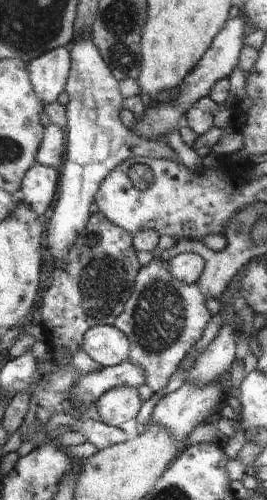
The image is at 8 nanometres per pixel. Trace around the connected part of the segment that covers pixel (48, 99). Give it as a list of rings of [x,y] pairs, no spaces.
[[[66,46],[44,52],[27,63],[29,79],[40,103],[54,103],[65,90],[70,71],[70,54]]]

